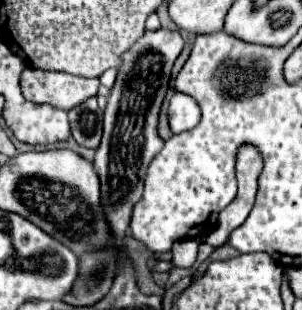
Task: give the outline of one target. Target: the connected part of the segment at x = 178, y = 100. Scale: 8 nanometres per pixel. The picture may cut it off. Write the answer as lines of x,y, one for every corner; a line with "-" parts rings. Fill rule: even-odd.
176,93
170,99
168,117
170,117
170,127
174,133
188,131
188,129
196,127
196,123
200,121
200,105
190,95

